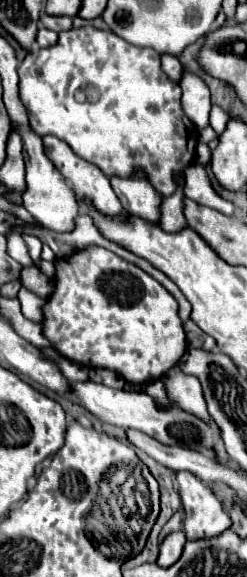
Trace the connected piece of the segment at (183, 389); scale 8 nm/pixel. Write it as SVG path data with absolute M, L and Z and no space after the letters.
M174 366L166 376L164 382L168 382L168 390L172 390L172 398L176 398L178 406L184 406L190 414L198 416L200 420L210 424L210 414L206 410L206 402L202 396L202 386L198 378L182 374L178 366Z

